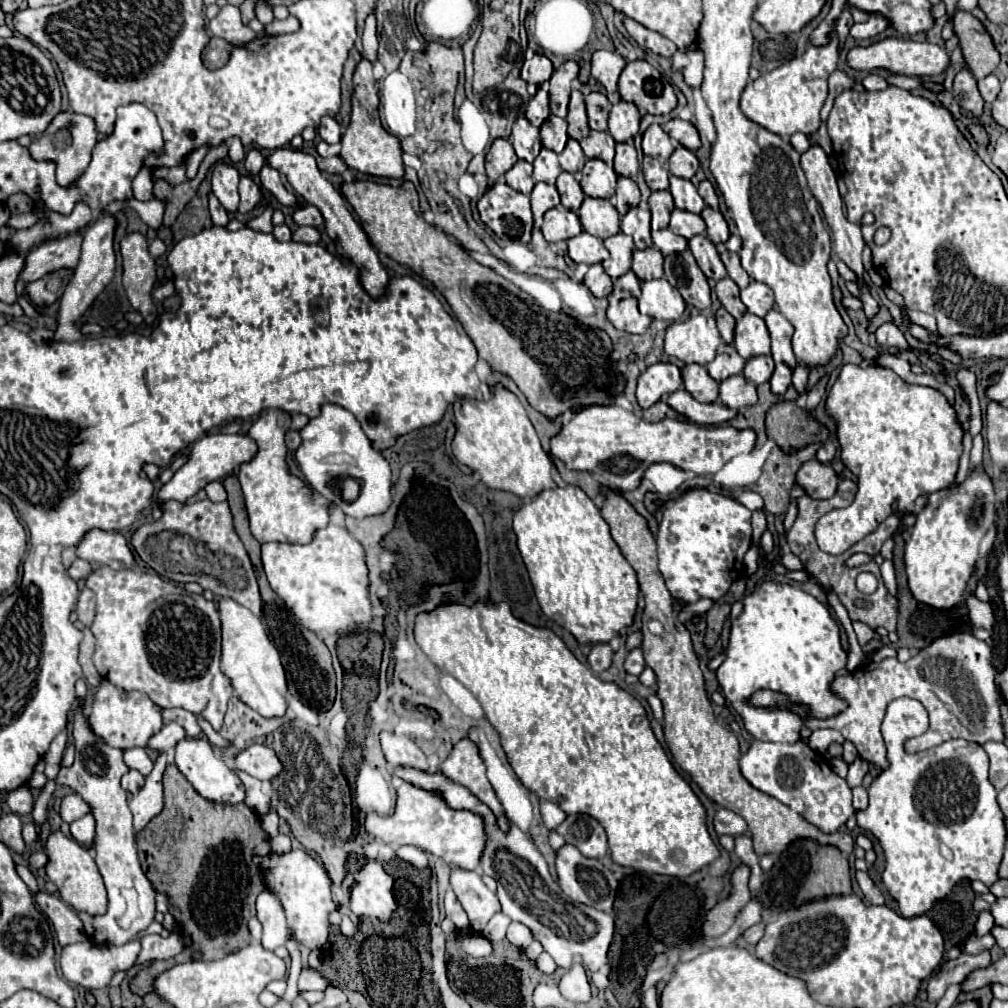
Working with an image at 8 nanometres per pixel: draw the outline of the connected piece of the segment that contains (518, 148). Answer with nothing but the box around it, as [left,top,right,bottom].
[511,116,541,162]

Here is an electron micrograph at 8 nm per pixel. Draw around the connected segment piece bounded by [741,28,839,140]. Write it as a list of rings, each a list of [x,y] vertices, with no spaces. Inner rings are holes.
[[[833,28],[827,34],[827,38],[829,38],[827,44],[809,46],[803,56],[793,58],[791,62],[767,74],[761,74],[757,80],[751,80],[741,94],[741,112],[749,120],[781,136],[783,140],[789,138],[793,132],[803,132],[811,136],[821,124],[819,110],[827,98],[827,78],[829,74],[835,72],[837,56],[839,56],[837,30]]]

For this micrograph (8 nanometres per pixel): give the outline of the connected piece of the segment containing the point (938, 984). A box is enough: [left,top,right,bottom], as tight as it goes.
[927,950,991,1002]

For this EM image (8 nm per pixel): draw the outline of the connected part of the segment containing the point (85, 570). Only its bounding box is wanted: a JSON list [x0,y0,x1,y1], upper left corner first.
[65,558,91,580]

